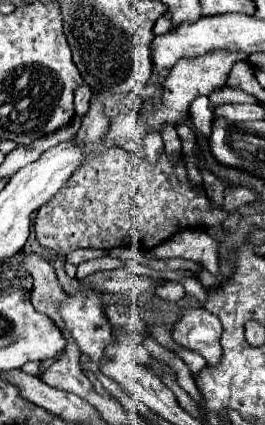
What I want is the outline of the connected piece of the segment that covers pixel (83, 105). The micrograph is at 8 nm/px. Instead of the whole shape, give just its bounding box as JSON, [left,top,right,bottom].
[74,84,90,116]

